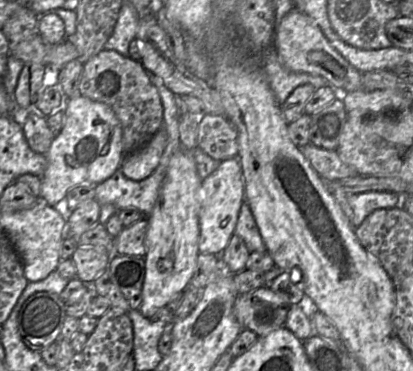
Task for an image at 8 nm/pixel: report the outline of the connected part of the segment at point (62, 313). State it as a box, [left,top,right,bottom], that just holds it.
[18,292,66,352]

